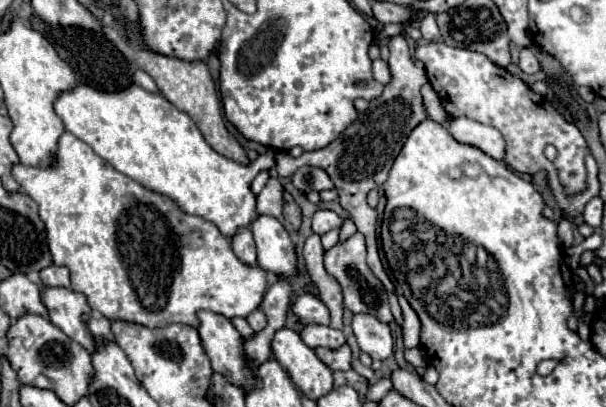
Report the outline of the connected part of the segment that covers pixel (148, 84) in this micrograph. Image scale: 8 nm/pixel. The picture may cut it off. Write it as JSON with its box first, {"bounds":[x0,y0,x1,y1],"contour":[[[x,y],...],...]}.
{"bounds":[133,69,159,93],"contour":[[[141,69],[133,75],[133,83],[137,83],[139,87],[143,87],[143,89],[145,89],[145,91],[149,91],[149,93],[159,93],[159,89],[157,89],[155,81],[153,81],[145,71],[141,71]]]}

